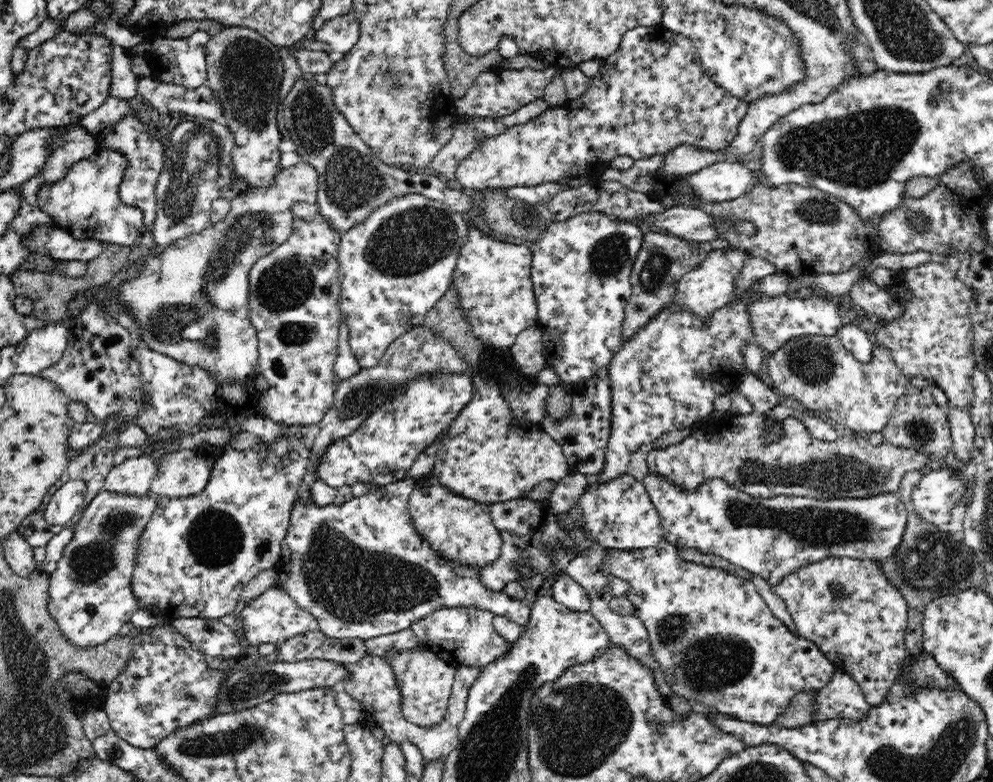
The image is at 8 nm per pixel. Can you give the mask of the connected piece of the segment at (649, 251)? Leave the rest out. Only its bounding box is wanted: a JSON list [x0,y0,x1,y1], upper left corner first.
[621,231,704,343]

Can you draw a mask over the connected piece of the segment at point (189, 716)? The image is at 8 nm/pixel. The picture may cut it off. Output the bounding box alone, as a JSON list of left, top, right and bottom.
[104,620,228,749]

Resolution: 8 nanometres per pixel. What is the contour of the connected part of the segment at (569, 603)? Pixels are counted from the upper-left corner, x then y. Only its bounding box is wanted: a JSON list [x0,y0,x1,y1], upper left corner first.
[550,572,591,612]

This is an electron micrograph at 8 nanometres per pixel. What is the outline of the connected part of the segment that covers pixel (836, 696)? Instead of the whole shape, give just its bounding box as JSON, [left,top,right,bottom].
[813,669,871,722]

